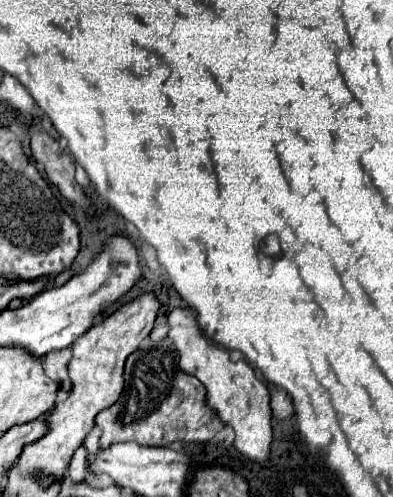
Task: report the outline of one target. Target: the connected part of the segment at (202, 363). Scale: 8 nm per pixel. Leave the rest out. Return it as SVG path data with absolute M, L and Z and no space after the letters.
M174 309L168 315L170 333L168 337L174 341L180 353L180 367L200 379L208 391L208 405L216 411L216 415L226 423L232 425L236 431L234 447L252 461L266 461L272 443L272 427L270 427L270 395L268 387L256 379L254 369L244 361L232 361L226 349L220 349L208 343L202 337L202 331L196 323L196 317L188 309Z

